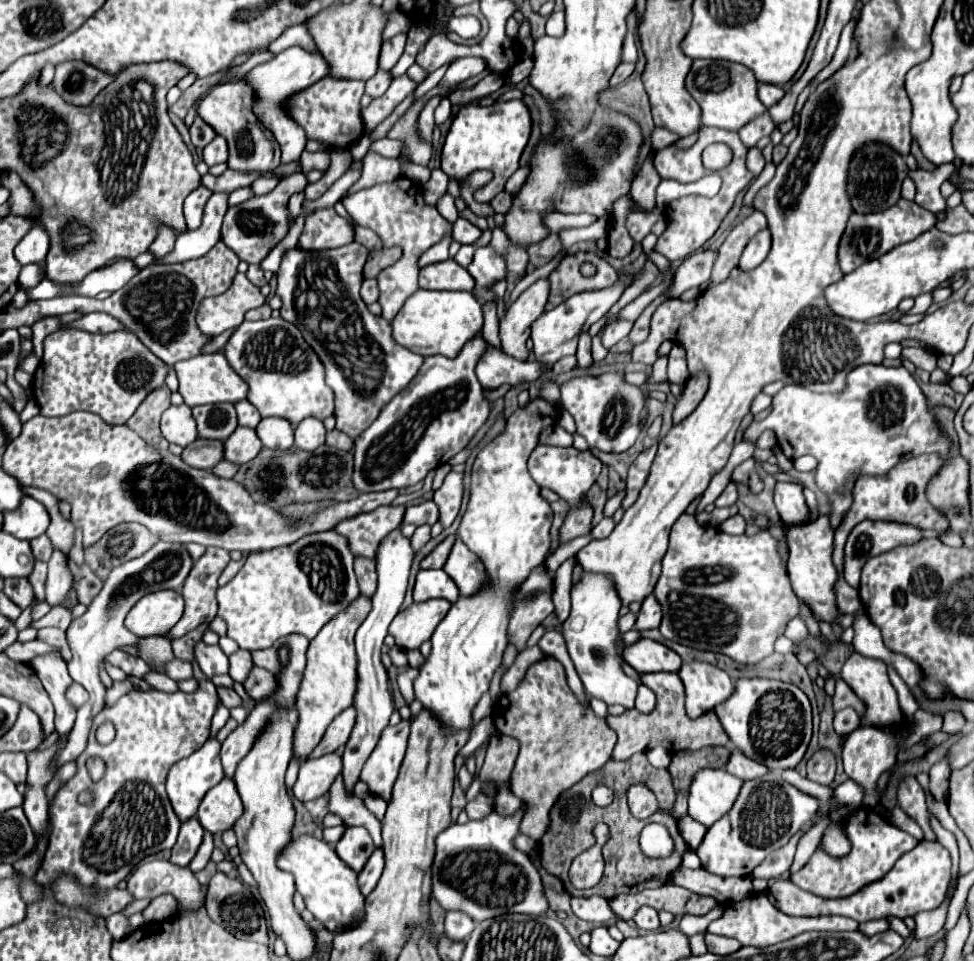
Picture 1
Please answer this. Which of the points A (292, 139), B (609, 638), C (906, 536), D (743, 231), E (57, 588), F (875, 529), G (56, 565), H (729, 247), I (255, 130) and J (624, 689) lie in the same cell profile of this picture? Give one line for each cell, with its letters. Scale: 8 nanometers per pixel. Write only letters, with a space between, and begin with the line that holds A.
A
B J
C F
D H
E G
I

